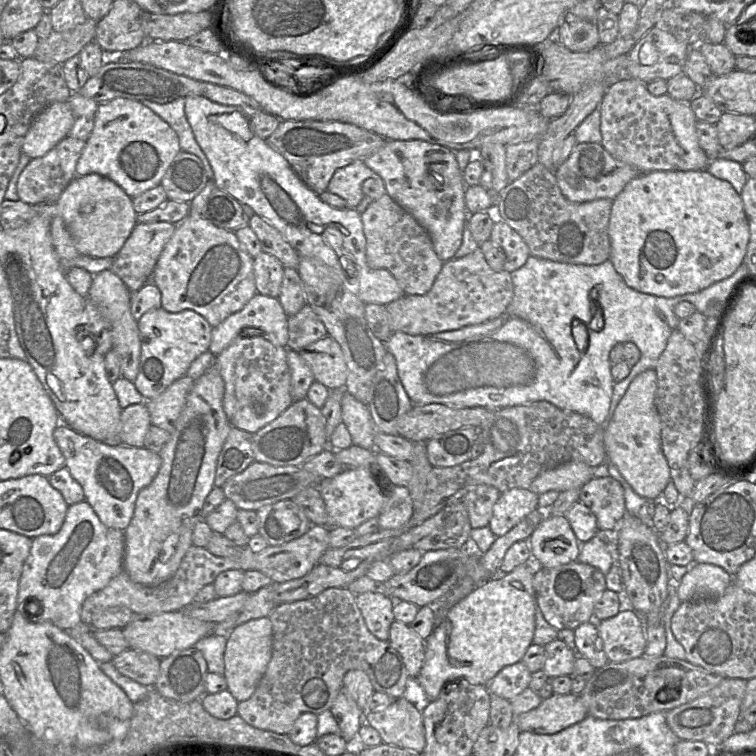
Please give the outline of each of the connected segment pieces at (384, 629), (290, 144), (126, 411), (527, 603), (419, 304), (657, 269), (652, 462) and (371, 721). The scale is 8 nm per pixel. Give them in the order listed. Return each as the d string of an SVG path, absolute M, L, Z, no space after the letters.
M365 592L356 596L368 630L379 640L389 640L394 617L395 600L380 593Z
M283 120L265 140L289 162L300 179L318 195L327 190L329 181L337 169L355 160L364 161L387 141L380 135L351 123L318 120Z
M145 403L133 404L122 409L120 432L122 445L142 448L151 426L150 413Z
M533 562L517 566L508 574L499 574L454 605L439 620L425 640L425 659L417 680L430 701L438 698L443 687L450 681L464 678L474 685L487 686L489 681L504 667L520 662L532 644L535 631L536 597L533 578L536 565Z
M482 251L444 262L431 290L425 295L407 295L386 305L392 332L431 335L481 324L503 314L514 296L511 273L494 271Z
M708 170L651 171L641 173L632 179L614 199L609 221L609 238L611 244L609 259L629 287L642 293L671 298L701 291L734 274L744 263L750 229L742 197L729 181L715 177Z
M655 369L638 374L605 426L604 446L611 461L639 496L657 498L669 483L670 469L662 450L661 420L655 405L658 379Z
M404 698L395 699L381 711L366 712L364 723L380 734L384 744L420 754L425 747L422 711Z

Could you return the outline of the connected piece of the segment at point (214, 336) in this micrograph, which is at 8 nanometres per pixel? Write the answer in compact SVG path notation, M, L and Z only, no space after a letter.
M256 293L239 311L228 316L219 325L212 328L209 351L215 356L227 348L239 335L244 337L262 336L275 345L286 347L288 340L288 315L275 297Z

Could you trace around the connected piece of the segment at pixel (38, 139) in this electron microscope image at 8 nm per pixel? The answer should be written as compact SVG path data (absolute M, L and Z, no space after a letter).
M67 101L54 102L45 107L34 118L21 145L21 152L31 159L41 157L68 135L74 122L74 116Z

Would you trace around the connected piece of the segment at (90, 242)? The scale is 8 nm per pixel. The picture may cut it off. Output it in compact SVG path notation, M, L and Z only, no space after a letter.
M96 173L76 176L56 200L54 212L64 220L77 251L90 257L115 257L138 223L132 198L114 181Z

